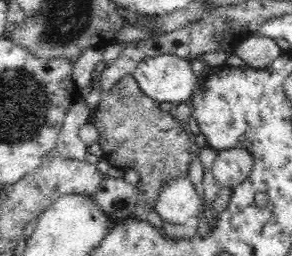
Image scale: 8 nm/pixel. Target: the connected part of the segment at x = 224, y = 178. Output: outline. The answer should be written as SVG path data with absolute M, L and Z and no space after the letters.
M241 148L219 151L213 160L213 177L219 187L231 187L243 183L251 174L255 159L251 152Z

